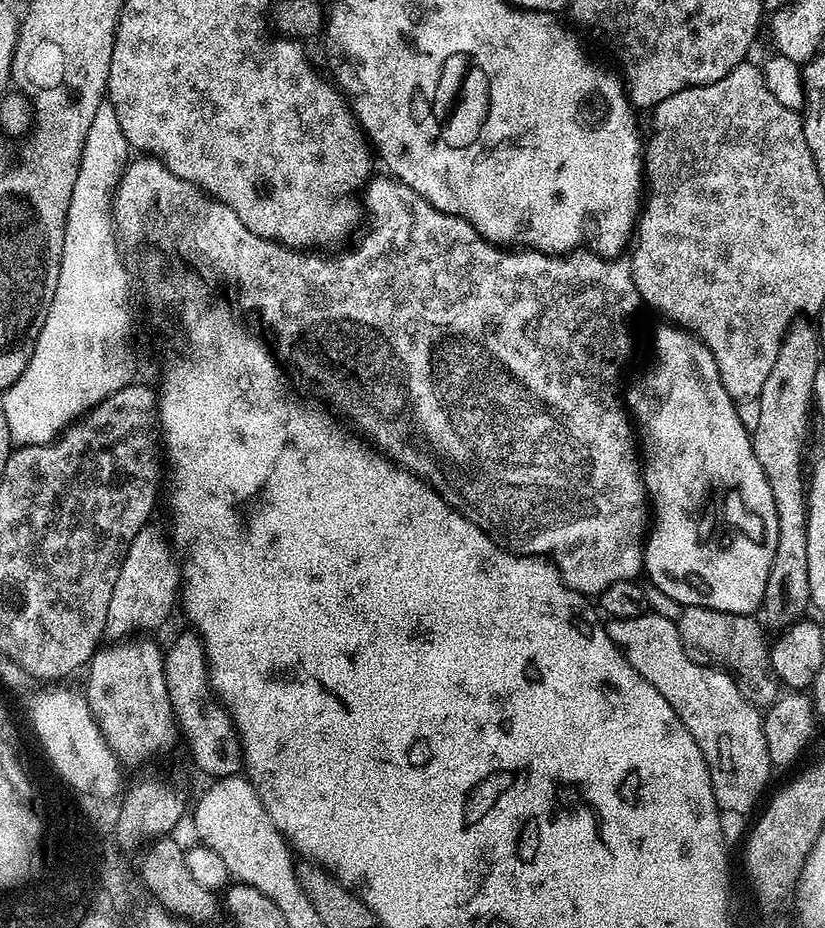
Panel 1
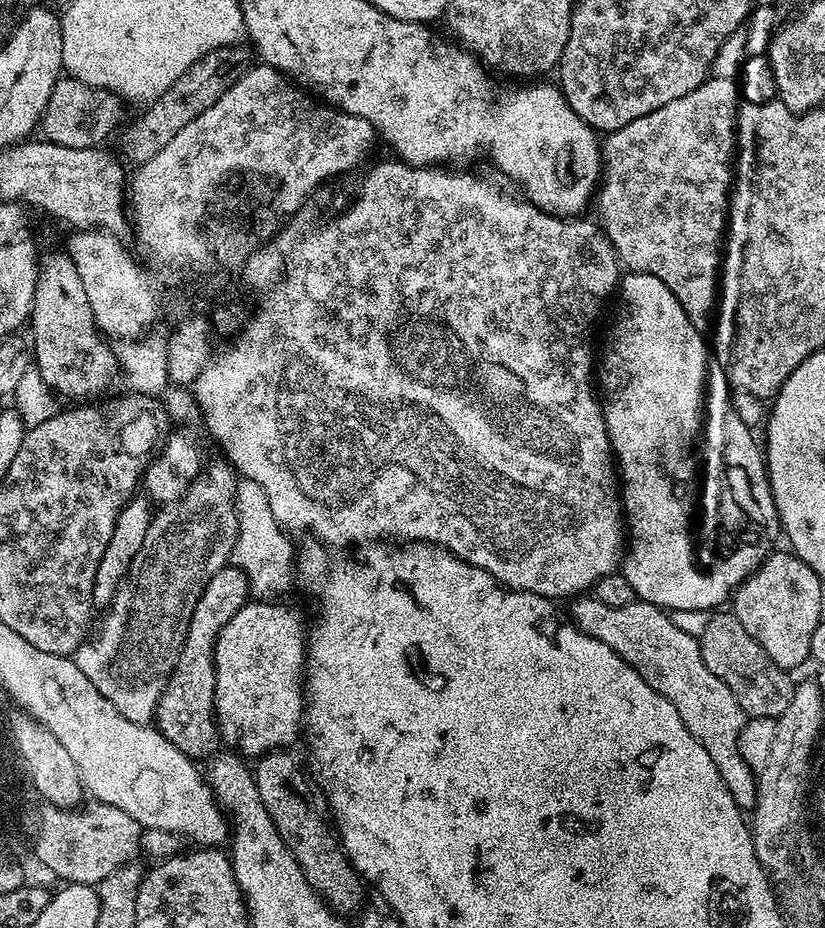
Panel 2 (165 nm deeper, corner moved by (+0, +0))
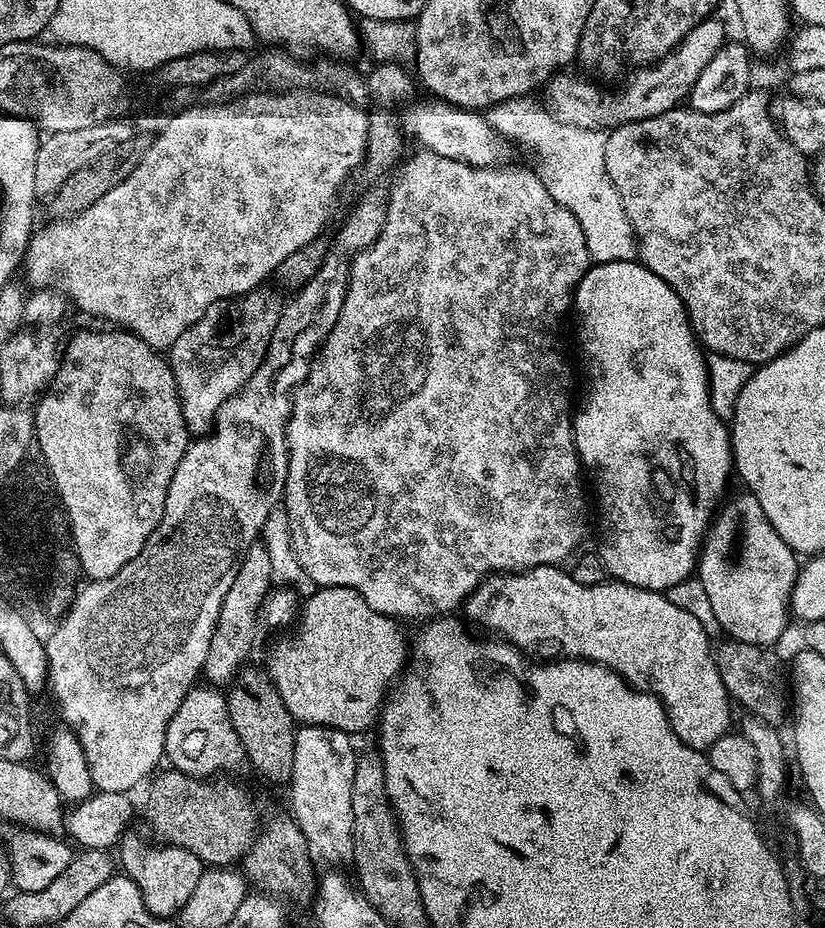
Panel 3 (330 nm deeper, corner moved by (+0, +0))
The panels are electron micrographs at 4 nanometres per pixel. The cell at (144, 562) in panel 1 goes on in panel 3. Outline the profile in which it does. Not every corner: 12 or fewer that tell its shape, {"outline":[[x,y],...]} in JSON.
{"outline":[[248,292],[167,349],[184,425],[211,432],[268,356],[282,300]]}

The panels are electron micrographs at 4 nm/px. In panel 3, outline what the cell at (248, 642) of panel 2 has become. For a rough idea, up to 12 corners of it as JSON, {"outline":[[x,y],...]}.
{"outline":[[317,587],[268,679],[297,725],[377,723],[410,655],[362,594]]}

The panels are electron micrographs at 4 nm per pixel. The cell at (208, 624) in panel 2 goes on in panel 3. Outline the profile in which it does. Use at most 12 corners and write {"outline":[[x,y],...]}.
{"outline":[[251,544],[222,598],[203,679],[245,667],[273,587],[270,551]]}

